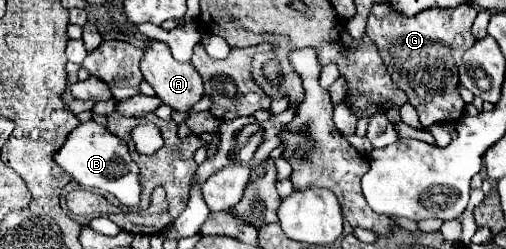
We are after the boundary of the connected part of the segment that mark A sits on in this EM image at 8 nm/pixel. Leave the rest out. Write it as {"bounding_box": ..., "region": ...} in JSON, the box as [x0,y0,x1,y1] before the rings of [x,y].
{"bounding_box":[141,42,203,112],"region":[[[151,42],[143,60],[141,60],[141,72],[145,82],[157,92],[157,98],[161,98],[163,104],[167,104],[173,112],[189,112],[201,98],[203,98],[203,82],[199,72],[191,64],[177,62],[169,46],[165,42]]]}

